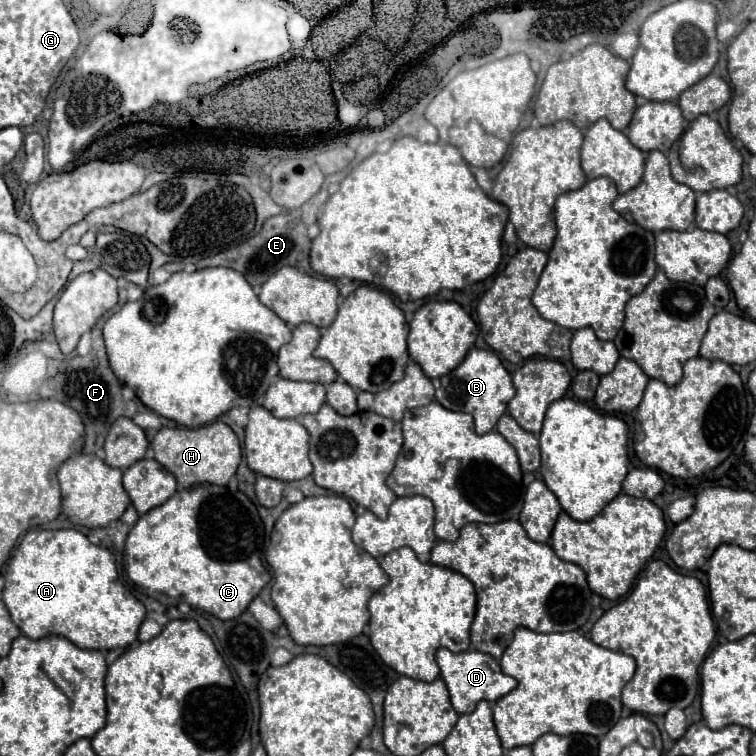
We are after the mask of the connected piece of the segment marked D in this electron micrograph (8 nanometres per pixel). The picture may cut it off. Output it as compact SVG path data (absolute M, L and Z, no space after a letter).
M440 648L436 652L436 662L440 666L440 672L442 672L442 680L446 682L448 686L448 692L450 692L450 700L452 700L452 706L458 714L468 714L476 708L476 704L480 700L488 700L488 702L496 702L500 700L502 696L506 696L508 692L512 692L516 688L516 680L512 676L506 676L500 668L500 664L490 656L490 654L484 654L484 652L478 652L478 650L466 650L466 652L450 652L446 648Z

